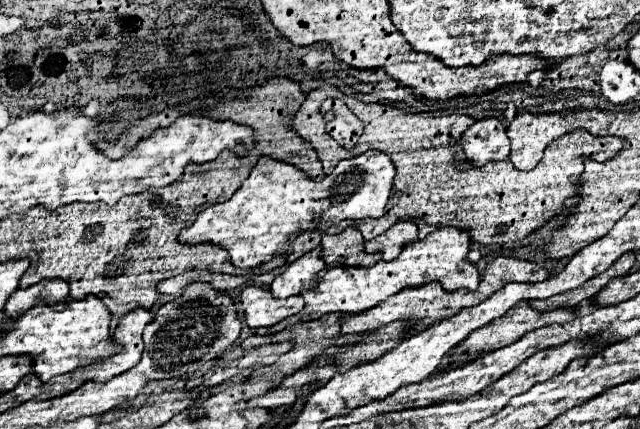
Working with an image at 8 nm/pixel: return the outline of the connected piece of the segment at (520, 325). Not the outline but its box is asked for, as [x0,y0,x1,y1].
[447,303,573,361]

